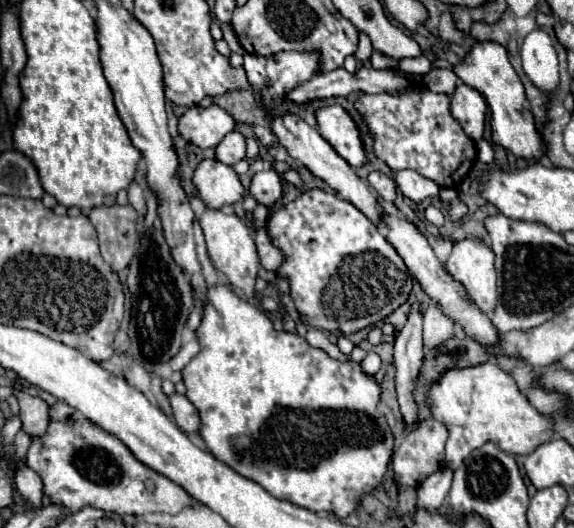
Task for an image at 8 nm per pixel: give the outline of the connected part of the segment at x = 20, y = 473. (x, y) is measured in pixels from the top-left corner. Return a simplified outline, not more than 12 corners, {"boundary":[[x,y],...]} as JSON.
{"boundary":[[22,467],[16,471],[18,495],[32,507],[42,505],[40,477]]}

